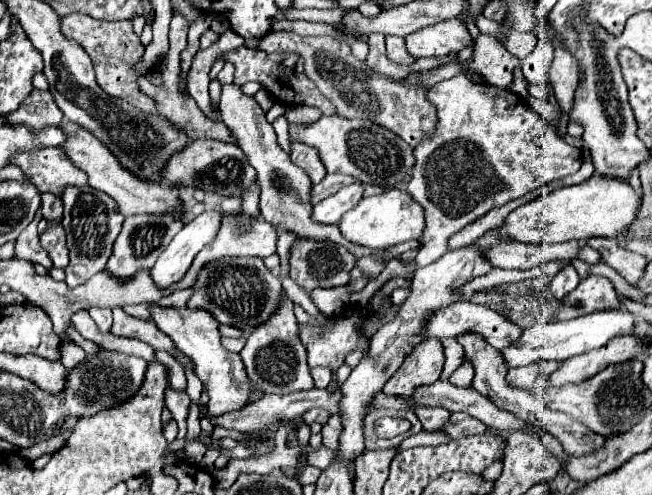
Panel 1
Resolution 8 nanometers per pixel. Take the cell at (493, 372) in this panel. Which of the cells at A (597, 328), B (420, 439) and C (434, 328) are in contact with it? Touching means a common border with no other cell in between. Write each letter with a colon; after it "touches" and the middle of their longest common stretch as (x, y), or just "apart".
A: touches (504, 360)
B: apart
C: touches (484, 338)

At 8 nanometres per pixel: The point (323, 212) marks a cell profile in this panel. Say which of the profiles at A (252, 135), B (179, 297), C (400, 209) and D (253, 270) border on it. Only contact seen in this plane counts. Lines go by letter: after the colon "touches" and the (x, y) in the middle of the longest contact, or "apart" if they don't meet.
A: touches (317, 220)
B: apart
C: touches (349, 210)
D: apart

